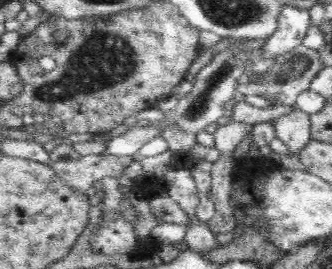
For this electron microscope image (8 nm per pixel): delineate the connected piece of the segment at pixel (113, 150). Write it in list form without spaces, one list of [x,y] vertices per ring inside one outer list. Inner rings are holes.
[[[136,126],[111,139],[107,143],[106,153],[111,156],[137,156],[138,150],[155,137],[163,137],[158,126]]]

